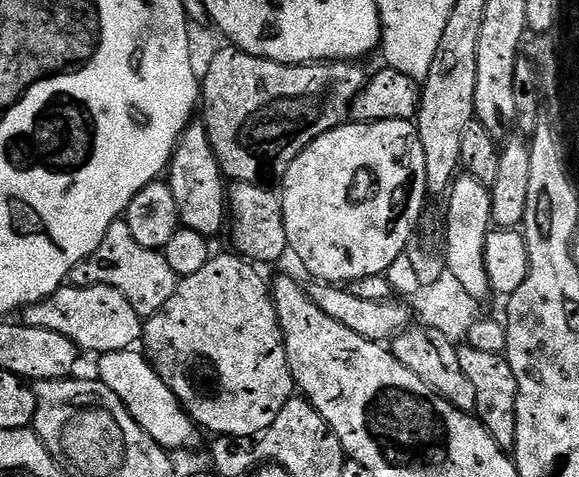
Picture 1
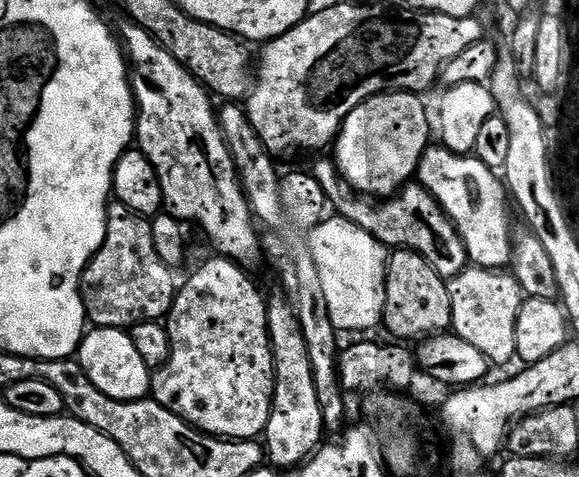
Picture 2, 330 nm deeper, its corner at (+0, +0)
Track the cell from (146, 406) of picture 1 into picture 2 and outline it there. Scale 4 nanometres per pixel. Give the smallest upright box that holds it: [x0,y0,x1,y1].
[76,327,152,401]

